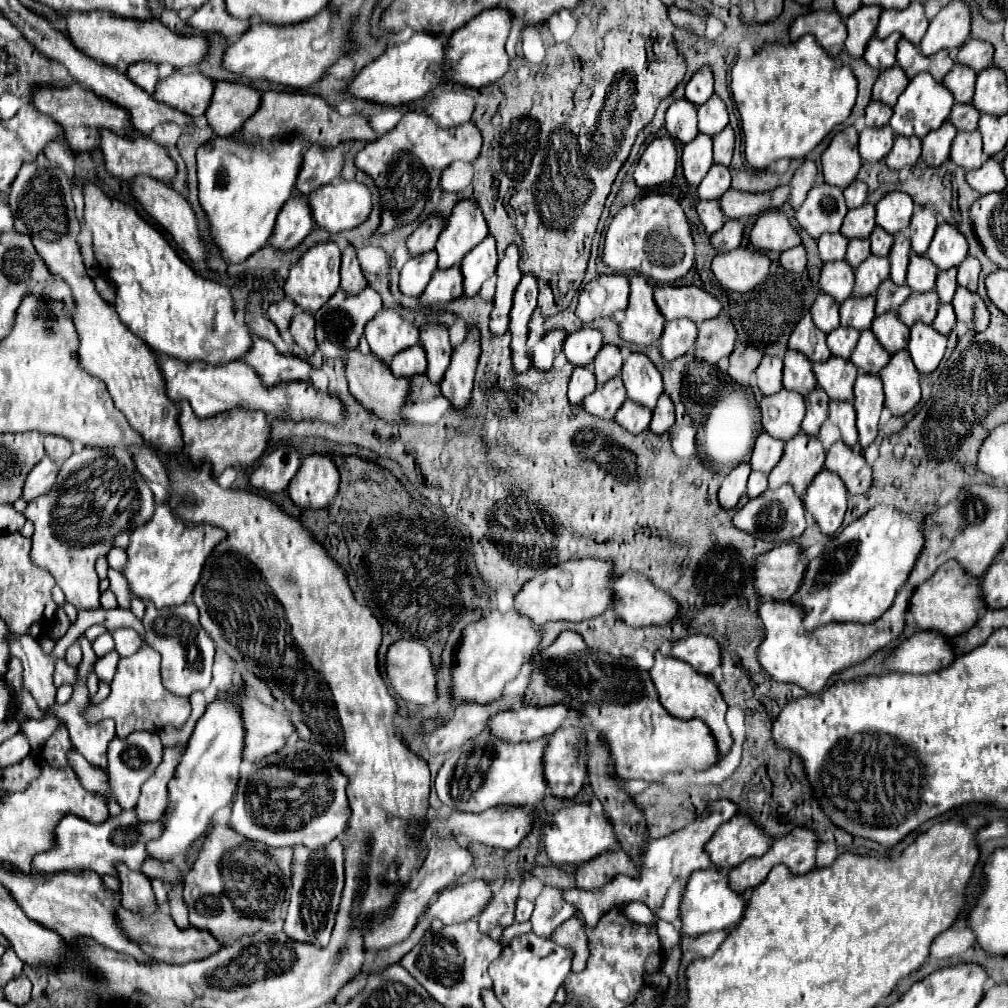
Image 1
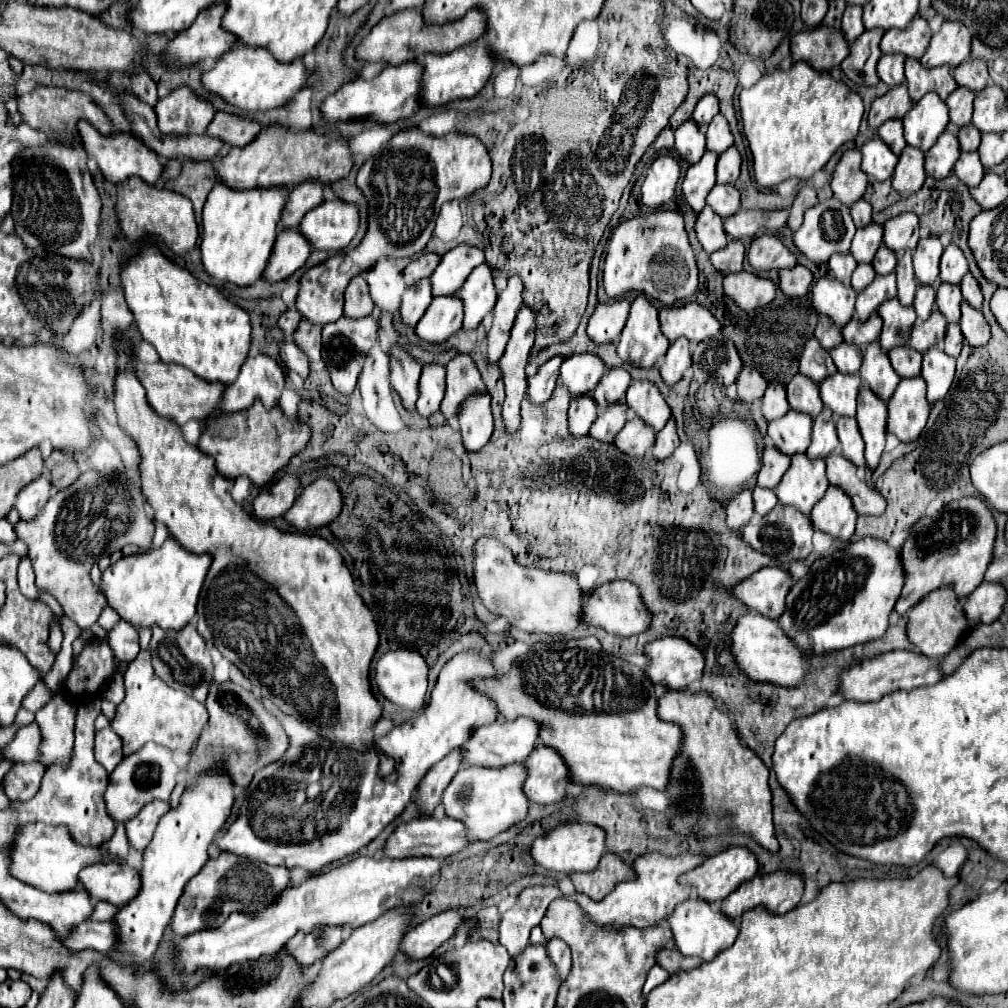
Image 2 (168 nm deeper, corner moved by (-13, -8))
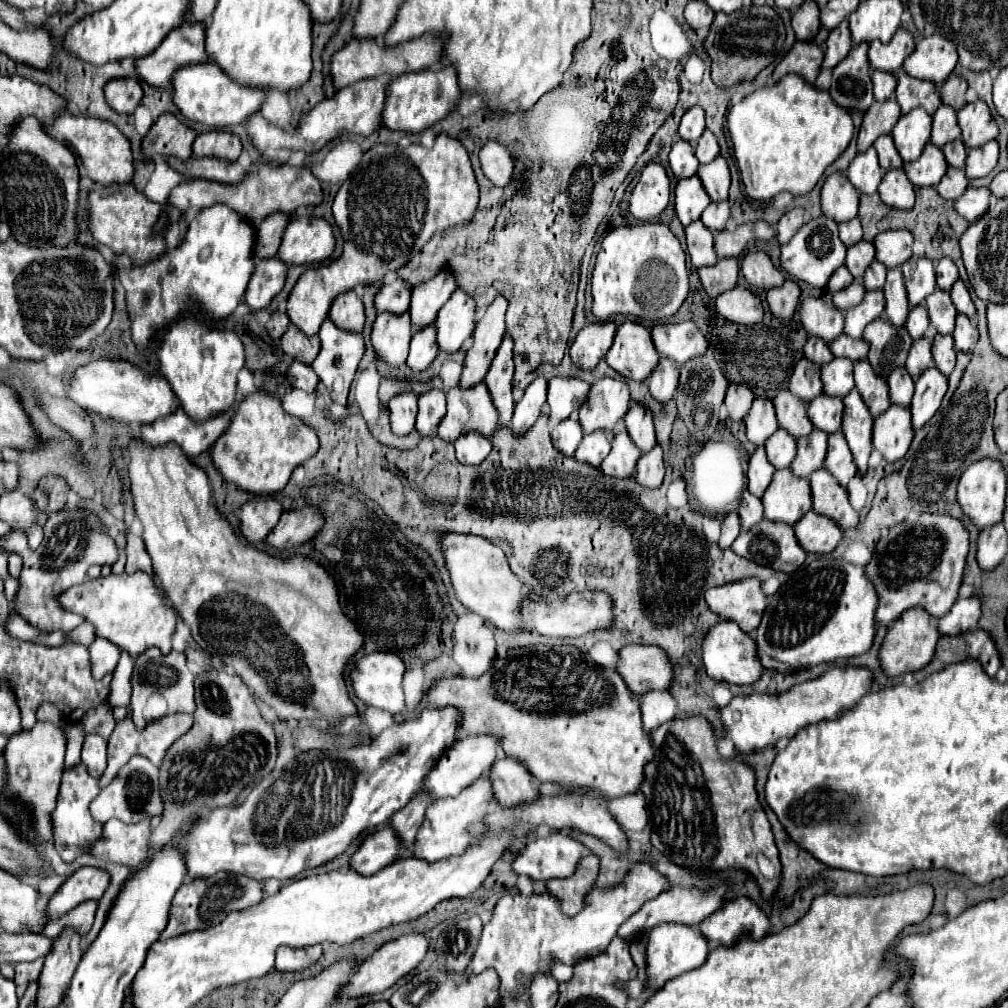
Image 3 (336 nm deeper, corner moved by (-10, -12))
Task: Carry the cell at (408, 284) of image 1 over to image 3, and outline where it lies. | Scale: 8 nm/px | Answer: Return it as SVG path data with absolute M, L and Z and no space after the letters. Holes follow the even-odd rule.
M409 311L401 315L379 313L373 323L371 341L379 359L385 359L389 365L401 365L407 361L409 341L411 341L411 317Z

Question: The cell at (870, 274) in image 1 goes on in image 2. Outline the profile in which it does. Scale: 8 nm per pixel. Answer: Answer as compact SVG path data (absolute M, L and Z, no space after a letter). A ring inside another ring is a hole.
M878 275L876 281L872 281L864 291L856 297L856 317L860 321L866 321L870 315L876 313L878 305L882 305L888 299L896 297L896 277L890 275Z

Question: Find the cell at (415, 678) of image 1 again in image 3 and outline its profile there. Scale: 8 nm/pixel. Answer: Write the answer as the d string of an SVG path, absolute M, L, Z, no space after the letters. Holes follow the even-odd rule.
M395 653L365 655L351 673L355 695L367 705L397 715L405 709L403 673L405 665Z

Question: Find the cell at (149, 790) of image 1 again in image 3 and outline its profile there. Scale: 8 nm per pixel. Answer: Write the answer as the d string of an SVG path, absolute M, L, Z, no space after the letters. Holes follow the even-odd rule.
M151 817L139 823L125 825L119 819L111 819L103 825L103 837L91 847L91 855L97 859L137 867L147 859L151 837Z

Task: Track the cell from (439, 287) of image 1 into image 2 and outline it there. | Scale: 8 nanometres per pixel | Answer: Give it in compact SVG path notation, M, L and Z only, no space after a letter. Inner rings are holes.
M434 297L416 325L416 335L432 345L446 343L462 327L462 301L458 297Z

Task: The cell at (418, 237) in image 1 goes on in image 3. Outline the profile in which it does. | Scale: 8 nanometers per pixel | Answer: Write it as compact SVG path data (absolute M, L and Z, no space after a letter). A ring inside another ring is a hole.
M395 279L393 283L385 283L381 291L375 297L375 307L377 311L391 311L391 313L403 313L409 309L411 301L411 285L405 279Z

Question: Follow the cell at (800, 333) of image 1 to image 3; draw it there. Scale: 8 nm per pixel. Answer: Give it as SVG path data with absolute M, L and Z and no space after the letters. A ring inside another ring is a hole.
M807 357L799 359L799 363L793 369L789 389L805 403L819 397L823 393L823 381L821 381L821 365L815 365Z

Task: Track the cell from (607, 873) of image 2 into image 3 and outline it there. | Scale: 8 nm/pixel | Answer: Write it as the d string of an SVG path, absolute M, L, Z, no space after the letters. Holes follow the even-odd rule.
M591 853L579 863L579 869L575 875L567 879L551 879L547 881L547 887L549 887L549 893L555 893L555 897L561 899L563 913L575 915L585 909L585 897L595 885L597 875L599 875L599 857Z

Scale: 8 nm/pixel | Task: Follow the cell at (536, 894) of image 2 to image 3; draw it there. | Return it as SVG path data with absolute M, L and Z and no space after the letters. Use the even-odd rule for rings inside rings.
M633 863L623 883L611 889L591 889L587 895L587 907L569 917L561 913L561 901L551 893L533 893L533 895L505 895L497 901L493 909L493 919L483 927L483 935L479 941L479 949L475 949L475 957L467 971L483 971L493 967L499 973L499 1001L497 1007L503 1007L505 997L517 997L521 991L521 983L517 981L517 973L523 973L527 981L533 979L537 971L549 971L547 959L559 957L563 963L573 965L577 959L595 957L617 937L619 927L641 909L641 905L653 897L657 897L663 889L669 887L669 879L649 863Z

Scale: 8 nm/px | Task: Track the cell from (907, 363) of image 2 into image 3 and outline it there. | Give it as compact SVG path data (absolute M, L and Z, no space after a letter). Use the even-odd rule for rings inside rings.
M899 367L899 369L893 369L891 371L891 375L889 375L889 379L887 379L887 383L889 383L889 397L891 397L891 403L899 403L899 405L911 405L909 401L911 401L911 397L913 397L913 387L915 387L915 383L913 383L913 379L911 379L911 375L905 371L905 367Z

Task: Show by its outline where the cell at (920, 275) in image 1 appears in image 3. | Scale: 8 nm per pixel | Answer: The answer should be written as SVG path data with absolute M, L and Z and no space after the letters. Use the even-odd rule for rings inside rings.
M923 303L917 305L917 307L913 307L913 309L909 311L909 317L907 317L905 327L907 327L907 331L911 333L913 341L925 335L927 327L929 327L929 317L927 317L927 307L925 307Z

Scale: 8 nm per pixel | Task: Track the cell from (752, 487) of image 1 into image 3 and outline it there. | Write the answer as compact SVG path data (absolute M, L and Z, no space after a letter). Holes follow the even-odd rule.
M749 491L743 493L741 505L739 505L737 511L739 511L739 517L741 517L741 525L745 529L751 529L759 521L763 521L763 501Z

